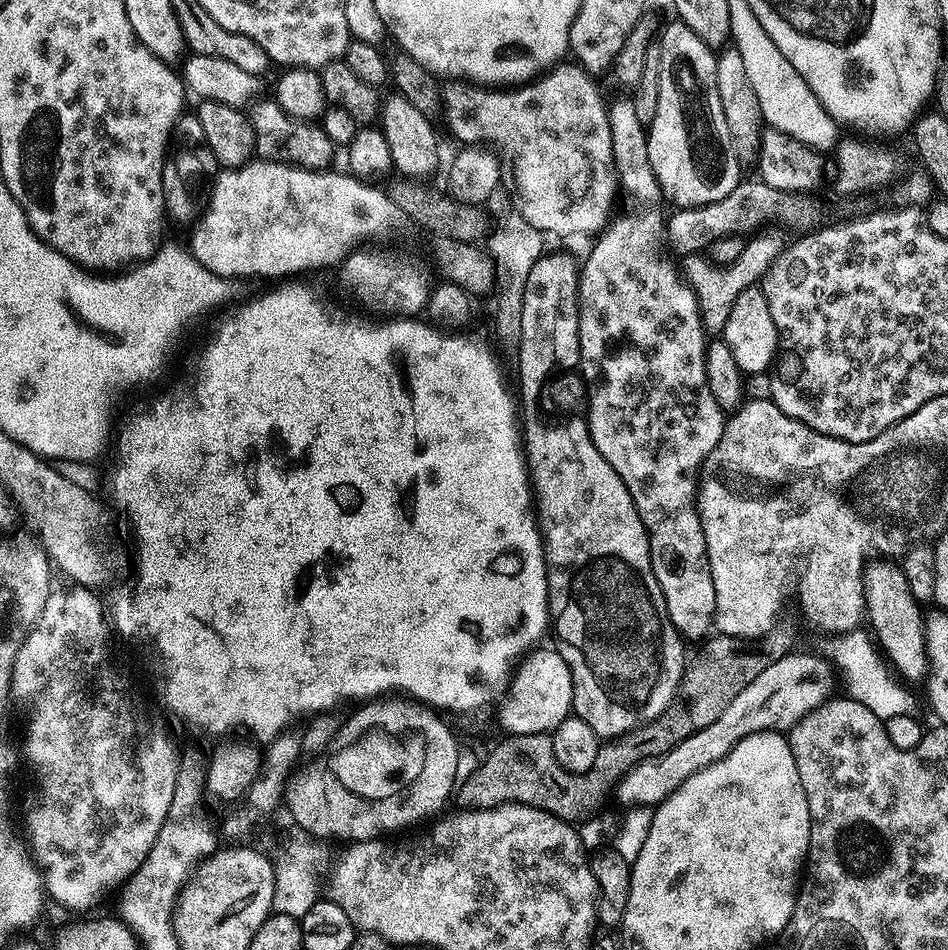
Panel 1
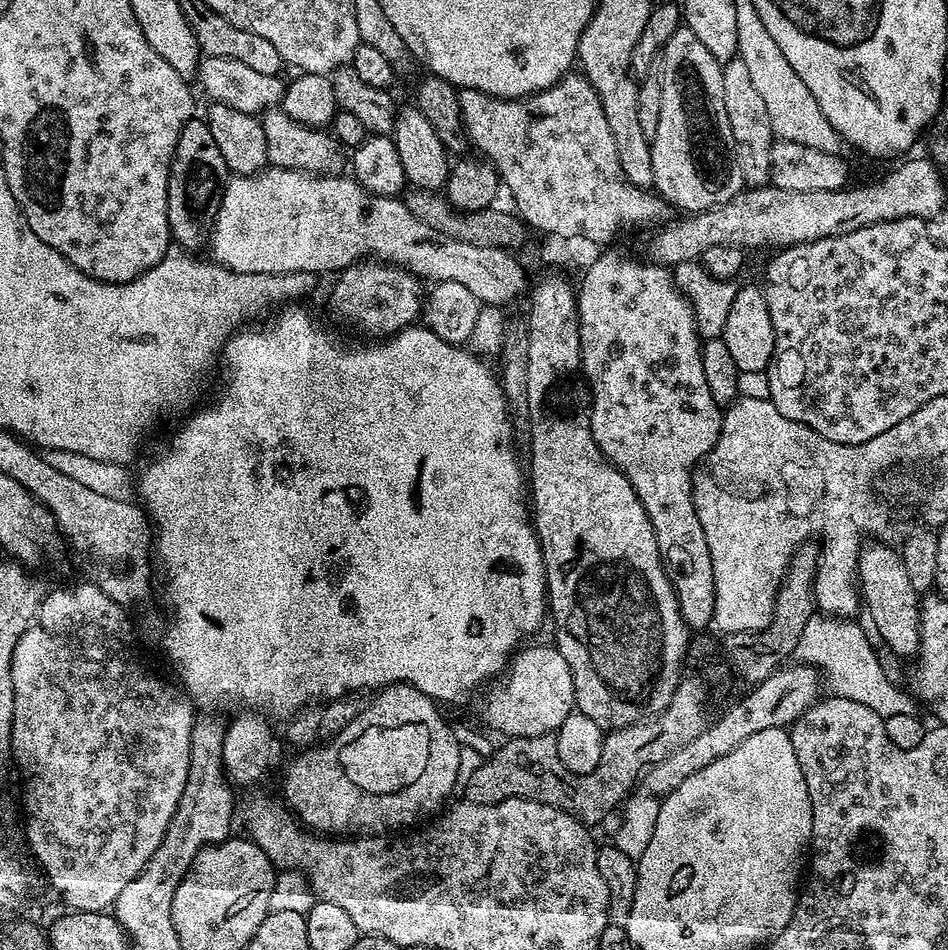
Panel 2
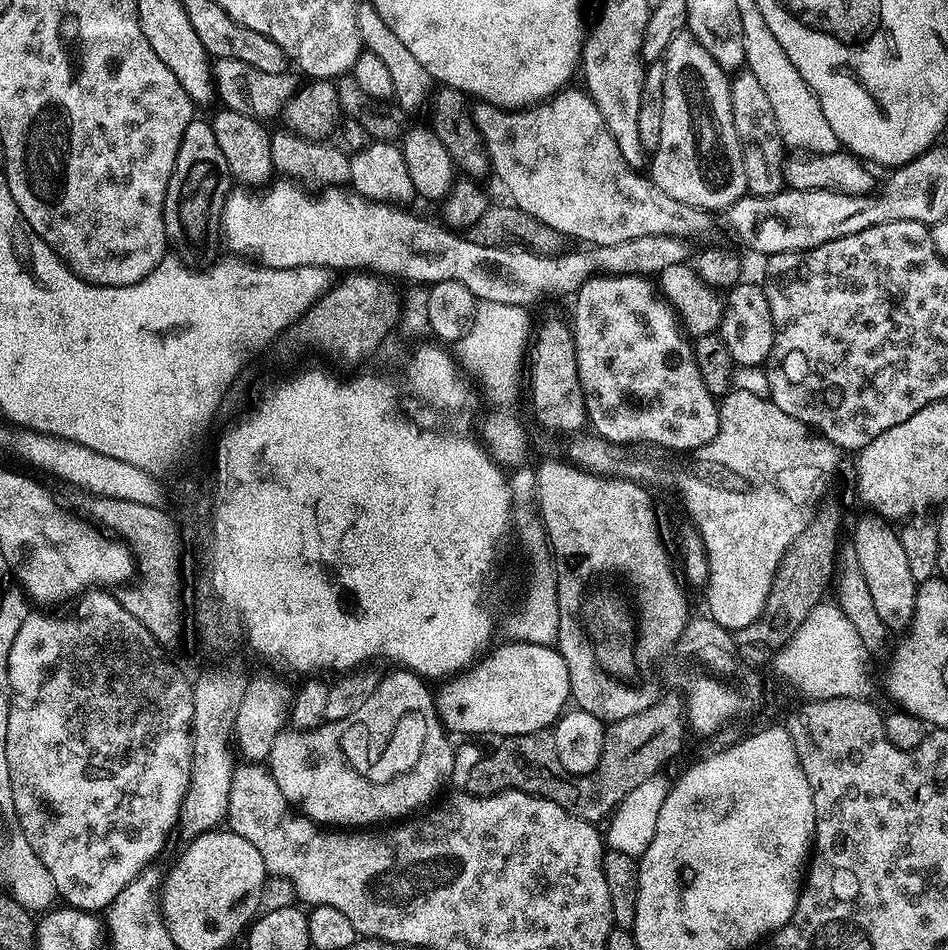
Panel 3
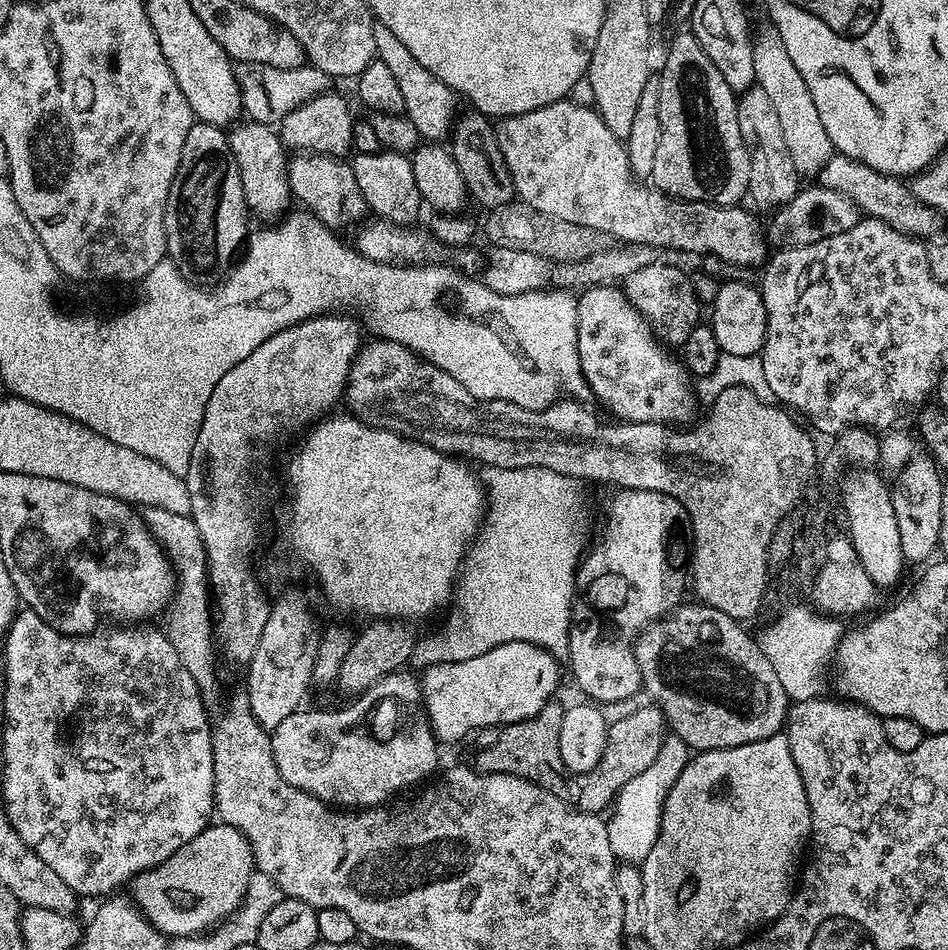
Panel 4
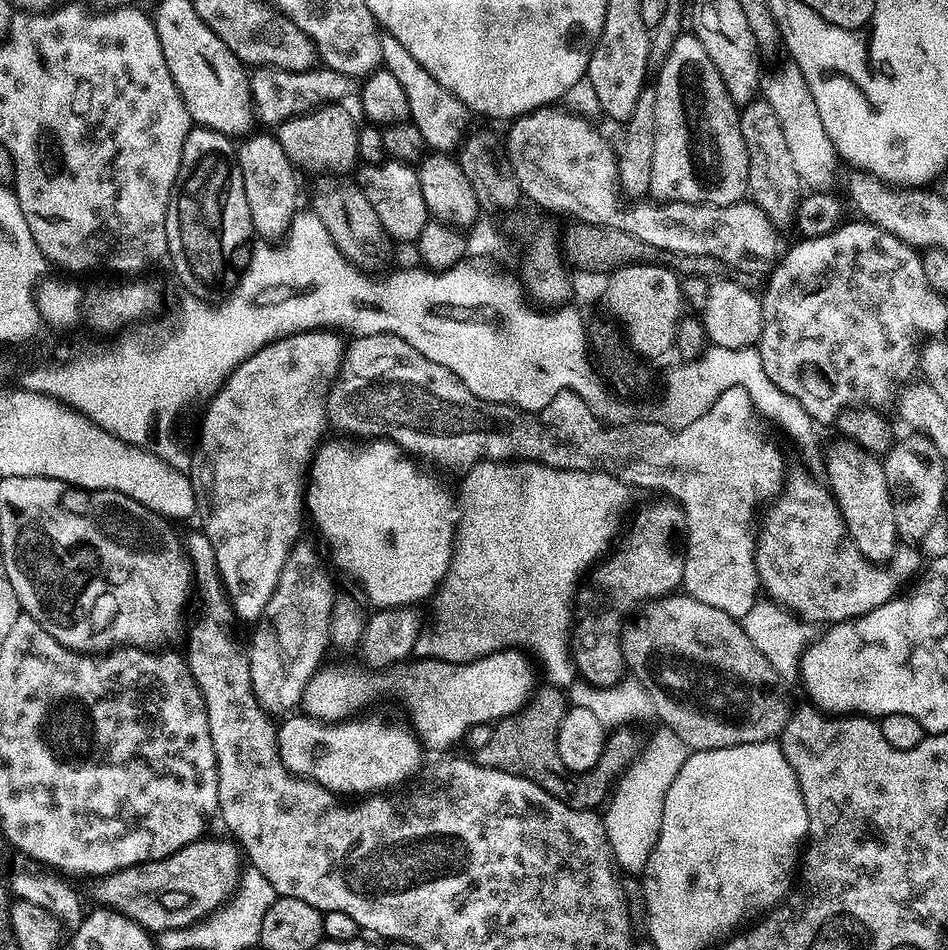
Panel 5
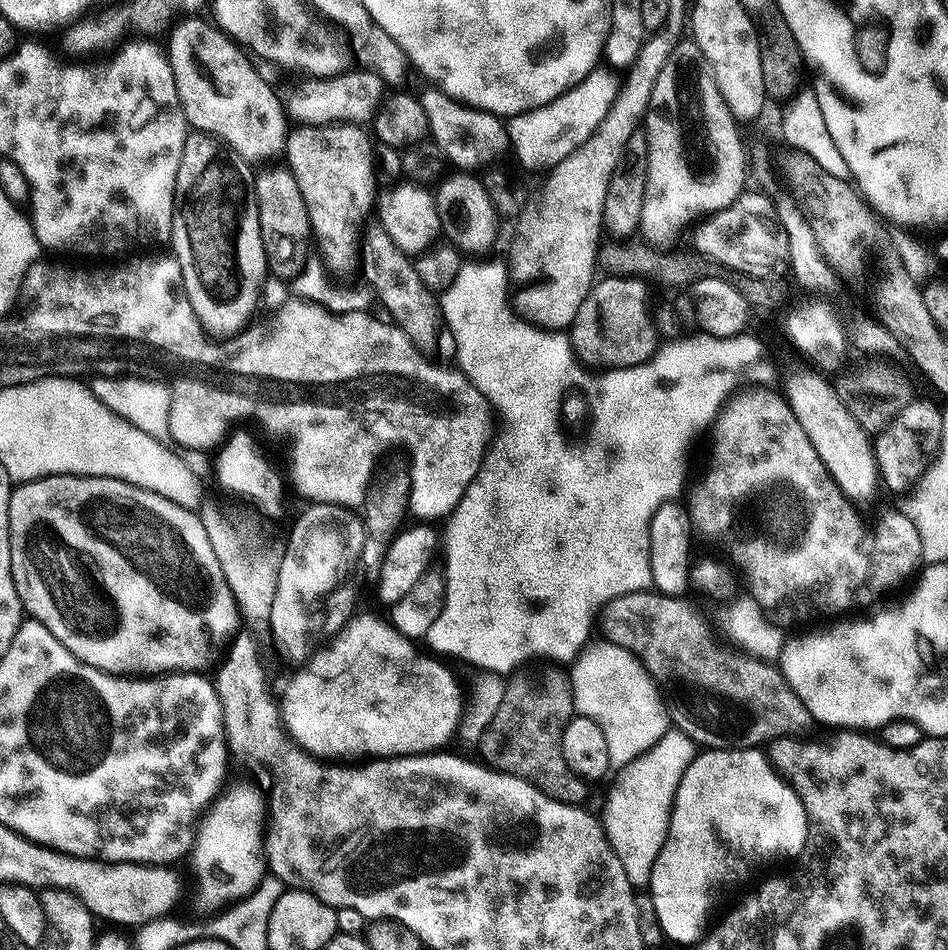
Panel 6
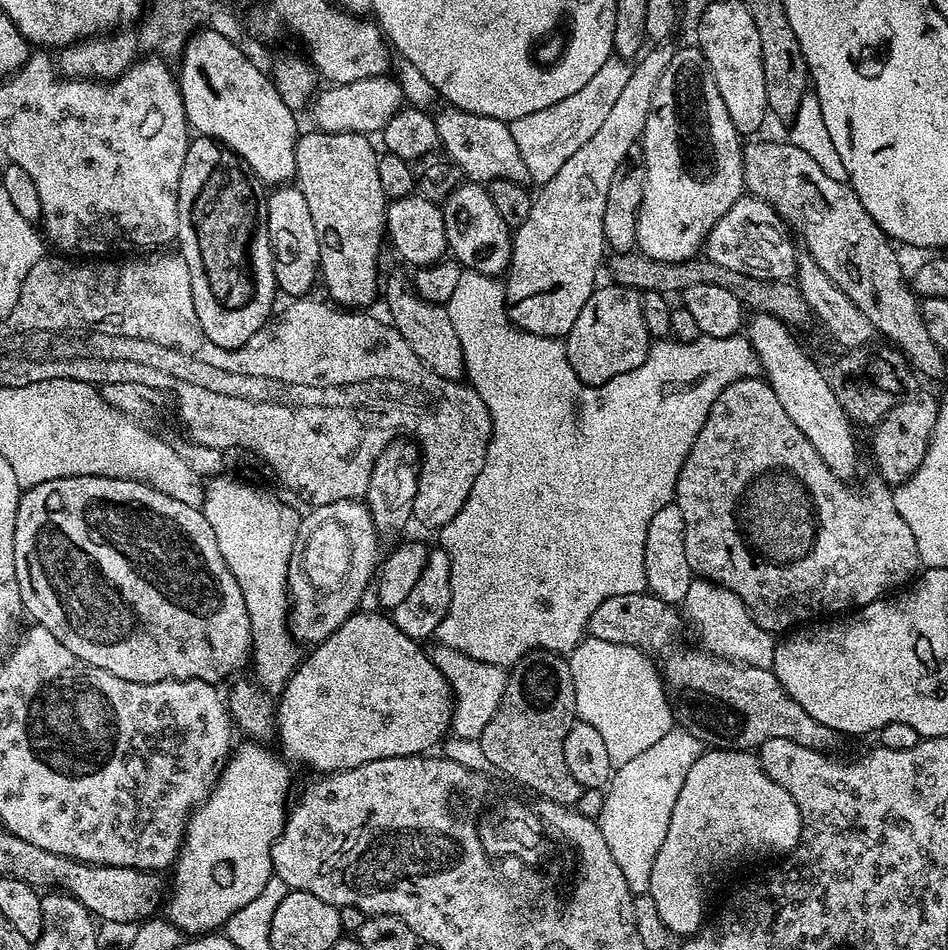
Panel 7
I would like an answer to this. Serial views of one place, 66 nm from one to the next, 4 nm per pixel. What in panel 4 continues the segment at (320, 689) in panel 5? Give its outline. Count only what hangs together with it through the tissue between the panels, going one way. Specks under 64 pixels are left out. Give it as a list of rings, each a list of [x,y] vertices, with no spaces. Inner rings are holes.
[[[506,642],[466,662],[430,664],[419,677],[422,708],[437,741],[460,740],[467,732],[496,728],[537,716],[553,699],[560,680],[557,657],[526,642]]]

